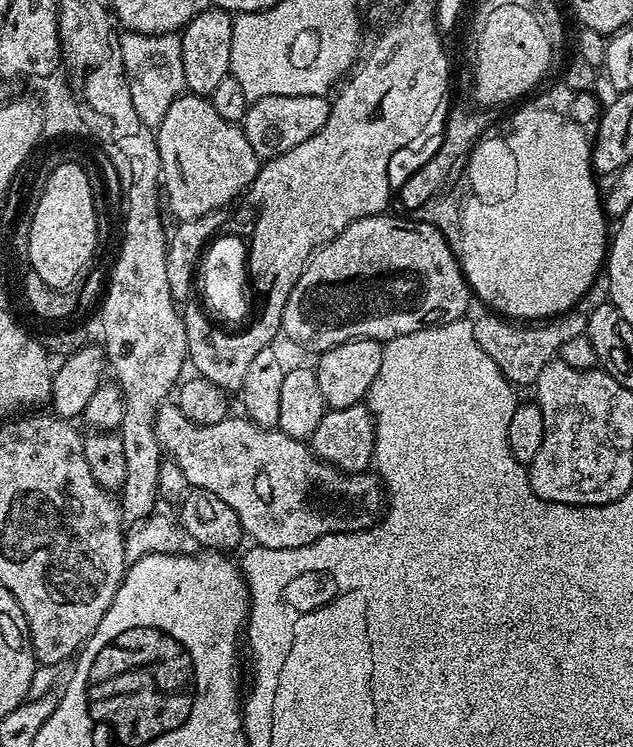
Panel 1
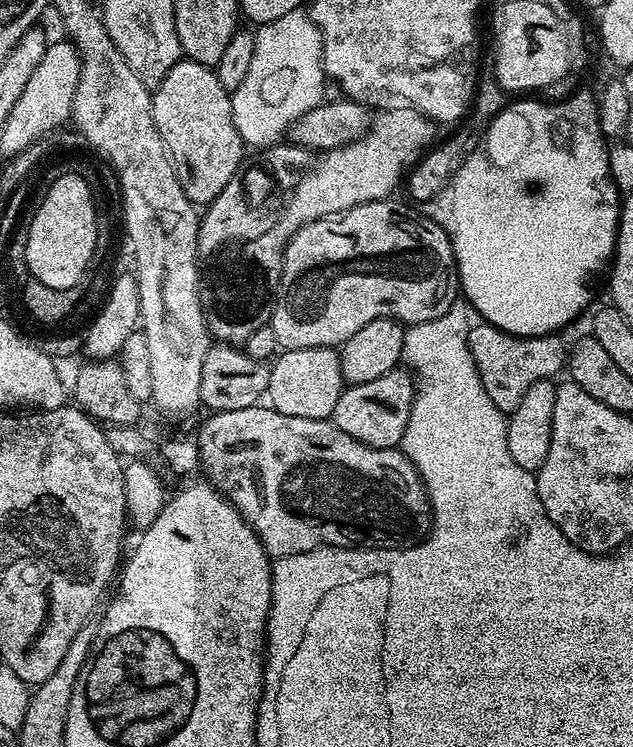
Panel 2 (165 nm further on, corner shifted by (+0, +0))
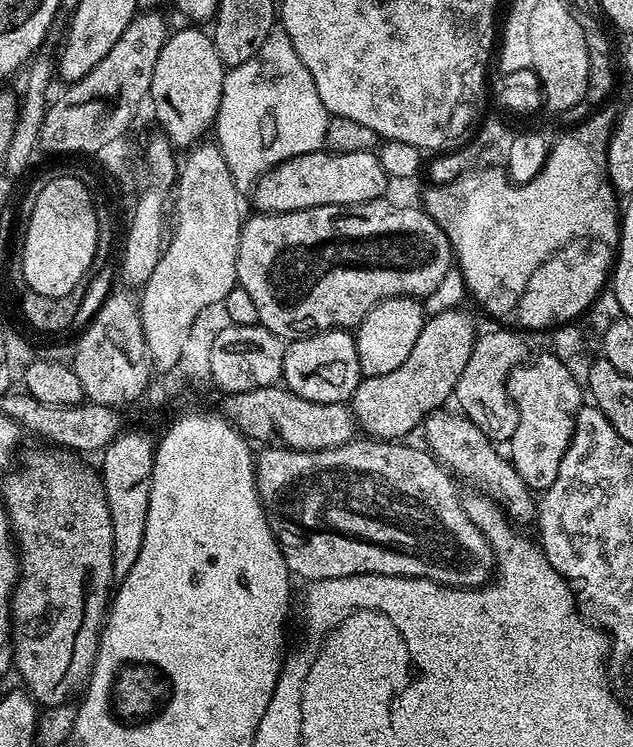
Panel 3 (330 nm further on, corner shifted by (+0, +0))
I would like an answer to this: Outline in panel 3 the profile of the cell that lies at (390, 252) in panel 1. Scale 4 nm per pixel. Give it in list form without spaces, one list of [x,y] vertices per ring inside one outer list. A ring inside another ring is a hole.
[[[381,198],[361,204],[249,215],[240,227],[236,282],[250,294],[258,310],[258,323],[281,340],[291,342],[330,328],[355,329],[368,311],[386,298],[428,296],[453,267],[454,257],[443,230],[427,212],[416,208],[403,208]]]

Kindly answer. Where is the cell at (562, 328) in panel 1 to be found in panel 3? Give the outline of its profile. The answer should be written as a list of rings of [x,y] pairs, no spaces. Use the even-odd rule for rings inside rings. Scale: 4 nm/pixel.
[[[500,330],[504,332],[484,332],[477,335],[474,350],[470,350],[470,358],[462,369],[462,378],[458,378],[458,386],[454,393],[454,404],[457,409],[486,438],[493,442],[511,441],[514,430],[518,430],[518,410],[508,393],[508,379],[515,368],[529,359],[528,344],[521,333],[516,330]]]

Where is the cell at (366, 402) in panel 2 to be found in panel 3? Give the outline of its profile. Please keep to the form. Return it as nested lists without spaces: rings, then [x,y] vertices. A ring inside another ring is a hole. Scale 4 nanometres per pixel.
[[[458,307],[428,316],[422,326],[422,334],[418,334],[418,342],[414,342],[414,350],[410,350],[402,366],[390,370],[390,374],[365,376],[361,379],[350,401],[352,419],[356,421],[361,433],[385,442],[403,441],[415,428],[417,431],[423,425],[431,412],[443,409],[447,405],[444,403],[453,399],[458,378],[462,378],[462,369],[470,358],[470,350],[474,350],[478,335],[478,327],[472,321],[471,314],[464,311],[463,307]]]

